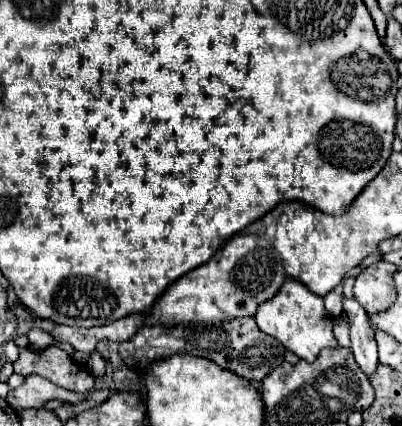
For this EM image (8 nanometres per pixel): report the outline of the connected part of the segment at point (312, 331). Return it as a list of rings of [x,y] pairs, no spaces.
[[[288,279],[282,285],[282,289],[276,293],[276,297],[264,301],[258,307],[256,323],[266,335],[272,335],[286,349],[290,349],[292,353],[296,353],[300,359],[306,359],[306,361],[314,361],[318,357],[318,353],[326,347],[330,347],[330,349],[338,347],[338,341],[332,333],[334,317],[326,311],[324,301],[320,297],[316,297],[314,293],[310,293],[310,289],[304,287],[296,279]]]

